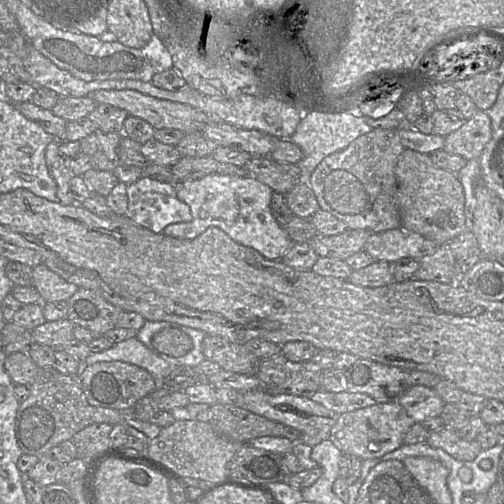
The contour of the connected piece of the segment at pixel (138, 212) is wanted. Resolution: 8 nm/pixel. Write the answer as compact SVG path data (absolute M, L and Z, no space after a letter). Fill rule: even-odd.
M141 177L127 186L126 216L138 225L163 233L168 225L192 221L190 207L177 197L178 185Z

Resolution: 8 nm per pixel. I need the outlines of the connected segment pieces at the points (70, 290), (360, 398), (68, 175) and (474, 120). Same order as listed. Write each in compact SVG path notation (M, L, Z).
M44 264L32 268L32 286L40 294L41 303L68 301L79 289Z
M321 389L311 397L311 400L337 414L352 412L378 403L371 396L363 393L353 393L349 391L332 393Z
M55 140L47 146L46 164L57 186L58 201L63 205L72 205L75 204L70 190L73 174L67 166L67 161L60 155L59 143L60 141Z
M478 110L462 127L445 137L443 150L467 161L479 159L492 138L491 119L485 111Z

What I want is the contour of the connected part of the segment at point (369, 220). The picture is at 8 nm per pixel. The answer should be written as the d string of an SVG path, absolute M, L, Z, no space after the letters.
M373 129L358 137L345 150L324 158L305 181L312 188L320 209L336 216L348 229L377 233L400 228L395 167L405 149L397 129Z

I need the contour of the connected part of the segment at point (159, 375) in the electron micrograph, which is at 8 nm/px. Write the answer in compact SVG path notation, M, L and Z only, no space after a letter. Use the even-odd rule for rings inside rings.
M137 337L115 344L100 353L90 354L82 361L82 368L97 362L121 361L148 371L157 382L162 382L171 372L172 366L154 350L145 346Z

